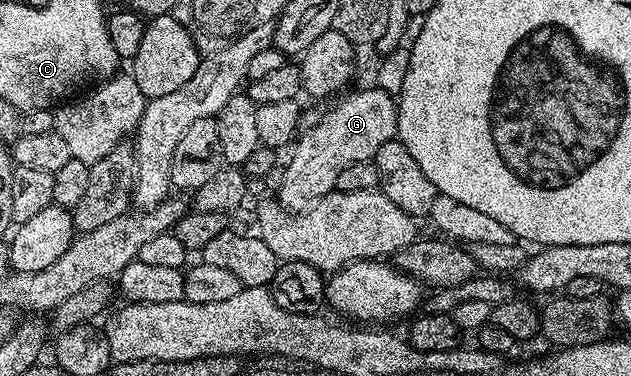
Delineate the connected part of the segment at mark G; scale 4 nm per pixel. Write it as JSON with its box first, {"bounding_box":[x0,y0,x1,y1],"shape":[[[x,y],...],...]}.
{"bounding_box":[278,87,397,211],"shape":[[[375,87],[352,92],[341,96],[337,105],[315,125],[305,128],[291,146],[292,158],[283,166],[284,178],[278,190],[278,200],[285,209],[299,211],[321,201],[336,189],[338,175],[350,163],[373,160],[378,147],[396,137],[397,98]]]}

